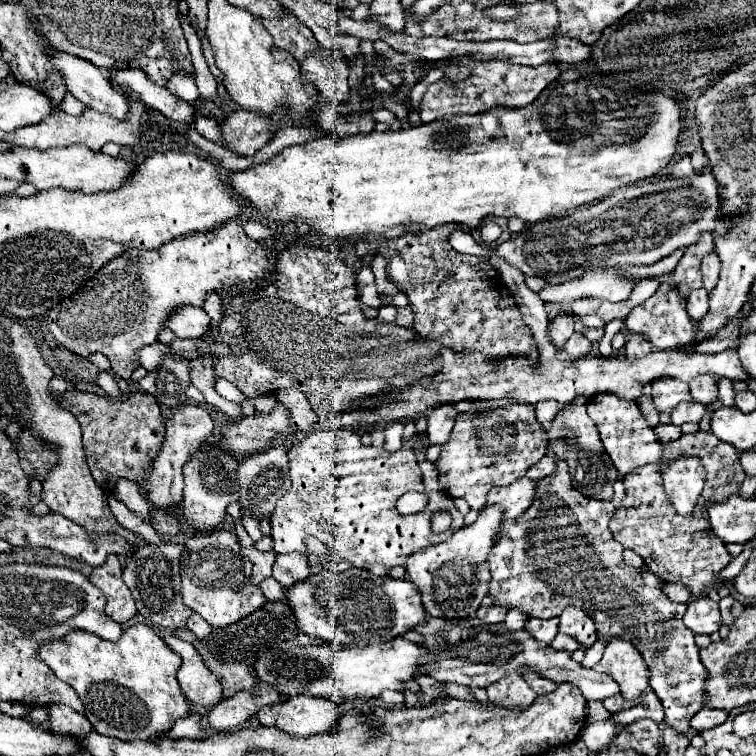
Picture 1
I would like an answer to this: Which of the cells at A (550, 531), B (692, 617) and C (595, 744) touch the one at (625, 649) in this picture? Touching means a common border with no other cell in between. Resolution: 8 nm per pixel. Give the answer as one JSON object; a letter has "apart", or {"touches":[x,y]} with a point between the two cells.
{"A":{"touches":[637,650]},"B":"apart","C":"apart"}

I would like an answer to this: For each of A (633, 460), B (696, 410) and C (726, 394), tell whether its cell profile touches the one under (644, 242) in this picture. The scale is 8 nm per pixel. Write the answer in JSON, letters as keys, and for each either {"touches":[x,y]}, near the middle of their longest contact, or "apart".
{"A":"apart","B":"apart","C":"apart"}

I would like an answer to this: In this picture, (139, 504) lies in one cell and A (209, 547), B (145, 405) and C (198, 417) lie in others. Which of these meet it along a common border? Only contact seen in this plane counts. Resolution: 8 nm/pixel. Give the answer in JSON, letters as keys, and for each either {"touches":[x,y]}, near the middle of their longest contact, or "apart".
{"A":"apart","B":{"touches":[121,479]},"C":{"touches":[144,496]}}

